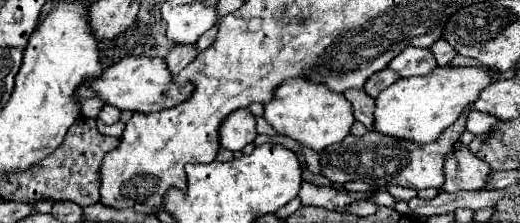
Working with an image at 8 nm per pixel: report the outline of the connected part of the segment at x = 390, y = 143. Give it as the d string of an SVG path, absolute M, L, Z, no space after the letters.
M463 113L453 127L443 131L435 143L427 143L423 147L405 143L387 135L379 133L365 133L363 137L353 137L347 135L341 143L335 143L319 153L319 163L321 163L321 175L331 179L333 183L349 183L349 181L365 181L375 187L385 187L385 185L401 185L401 187L411 187L411 189L427 189L443 187L443 157L453 149L455 141L461 137L465 131L465 121L467 115Z

